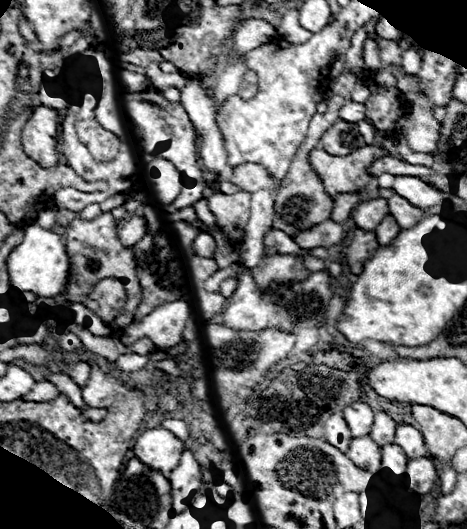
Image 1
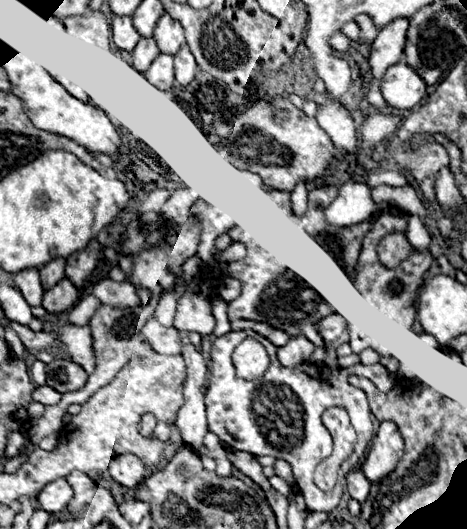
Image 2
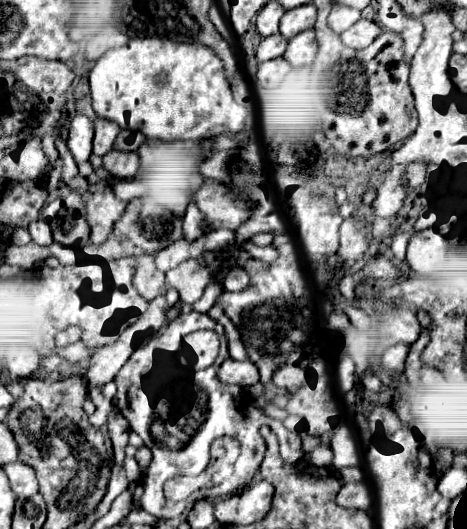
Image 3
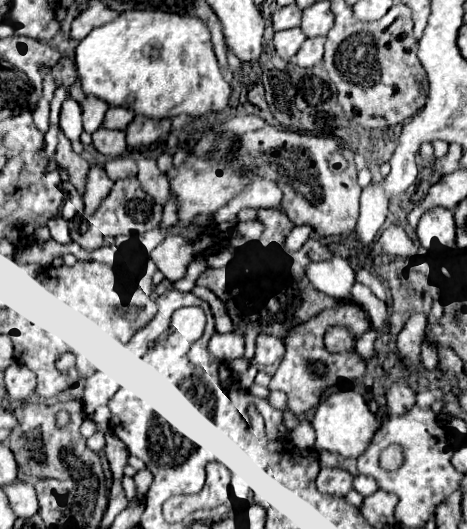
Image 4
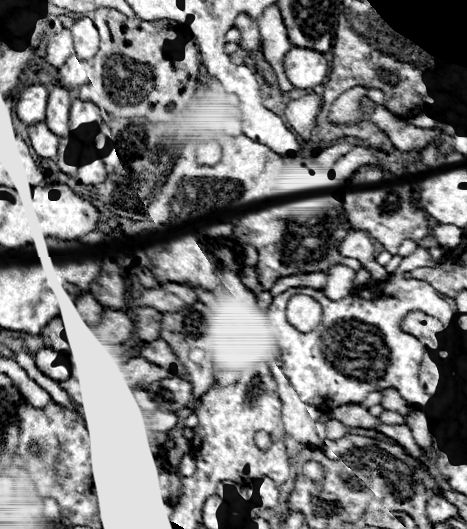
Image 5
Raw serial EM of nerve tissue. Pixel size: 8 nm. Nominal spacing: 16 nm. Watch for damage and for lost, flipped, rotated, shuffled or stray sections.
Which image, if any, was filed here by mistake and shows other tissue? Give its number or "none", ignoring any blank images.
none

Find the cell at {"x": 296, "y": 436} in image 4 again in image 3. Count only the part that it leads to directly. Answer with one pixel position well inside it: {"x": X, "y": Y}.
{"x": 323, "y": 456}

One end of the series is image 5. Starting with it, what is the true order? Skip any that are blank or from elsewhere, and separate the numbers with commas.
5, 4, 2, 3, 1

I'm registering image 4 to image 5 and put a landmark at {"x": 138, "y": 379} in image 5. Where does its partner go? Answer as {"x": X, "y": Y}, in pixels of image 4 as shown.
{"x": 69, "y": 171}

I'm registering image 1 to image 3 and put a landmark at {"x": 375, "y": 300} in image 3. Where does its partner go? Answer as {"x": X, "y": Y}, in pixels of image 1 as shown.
{"x": 140, "y": 384}

